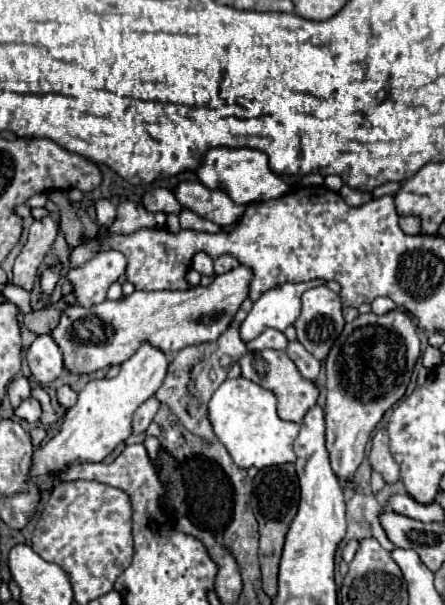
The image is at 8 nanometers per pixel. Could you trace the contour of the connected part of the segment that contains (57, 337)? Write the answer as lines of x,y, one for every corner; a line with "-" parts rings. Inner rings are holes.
248,265
216,275
208,287
188,291
134,291
118,301
102,301
90,309
70,305
64,309
52,339
64,353
64,363
72,373
92,373
130,359
138,345
150,343
162,353
176,353
188,345
216,341
232,323
254,273

